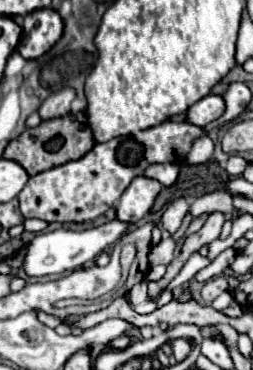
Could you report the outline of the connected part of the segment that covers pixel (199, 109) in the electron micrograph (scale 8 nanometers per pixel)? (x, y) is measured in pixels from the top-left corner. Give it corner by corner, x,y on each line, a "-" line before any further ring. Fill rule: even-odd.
208,94
202,100
198,100
194,106
190,106
188,110
188,122
196,124
196,126
206,126
210,122
214,122
216,118
220,118
226,110
224,98
218,94

